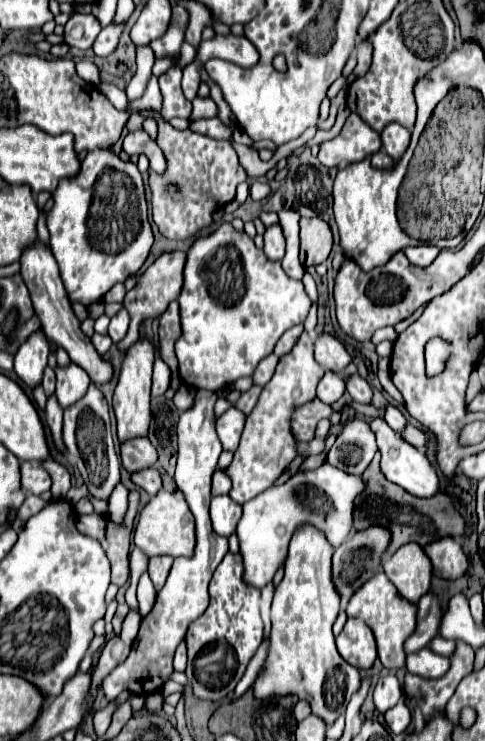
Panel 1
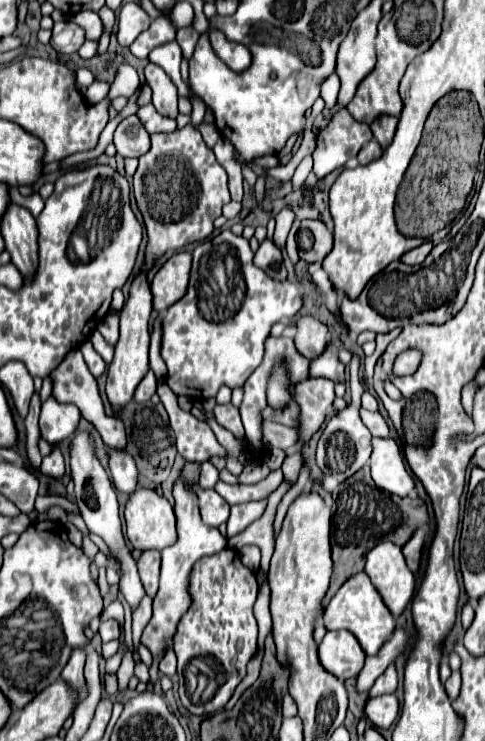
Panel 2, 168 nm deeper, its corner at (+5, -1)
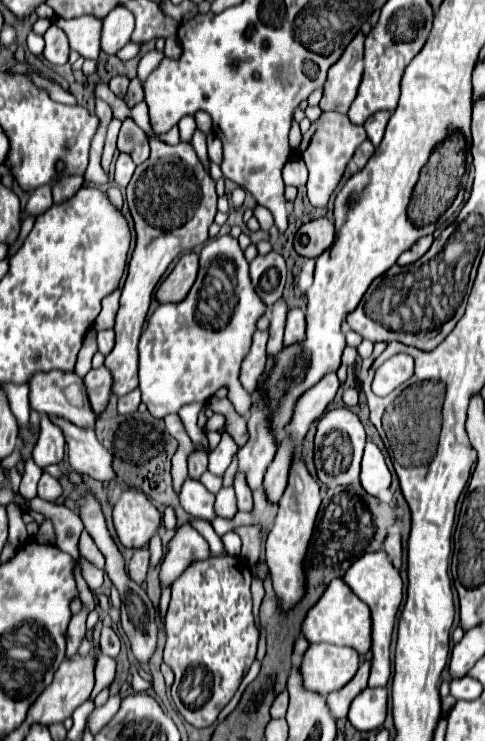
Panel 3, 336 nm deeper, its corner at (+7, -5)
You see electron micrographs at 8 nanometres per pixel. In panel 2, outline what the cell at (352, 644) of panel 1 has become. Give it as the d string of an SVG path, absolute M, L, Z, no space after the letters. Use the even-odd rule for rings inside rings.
M347 630L327 632L319 644L319 660L327 672L335 674L341 680L357 676L365 664L365 652L359 648L355 636Z

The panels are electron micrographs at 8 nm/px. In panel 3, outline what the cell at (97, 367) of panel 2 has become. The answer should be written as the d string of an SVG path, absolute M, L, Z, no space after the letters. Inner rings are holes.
M101 366L97 370L89 370L89 374L83 378L93 414L99 418L101 412L105 412L109 398L113 396L113 376L109 372L109 368Z

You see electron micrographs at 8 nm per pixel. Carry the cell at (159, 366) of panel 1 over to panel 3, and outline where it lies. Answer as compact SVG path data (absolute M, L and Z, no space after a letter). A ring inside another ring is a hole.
M137 388L137 390L133 390L133 392L129 392L129 394L125 394L125 396L119 398L117 412L119 414L133 414L139 408L139 404L141 404L141 392Z

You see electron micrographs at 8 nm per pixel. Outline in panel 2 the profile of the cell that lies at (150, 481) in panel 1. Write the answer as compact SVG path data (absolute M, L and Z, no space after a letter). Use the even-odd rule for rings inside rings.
M109 450L109 472L113 478L113 484L117 490L131 494L137 488L137 468L135 468L135 460L127 454L127 452L119 452L119 450Z

